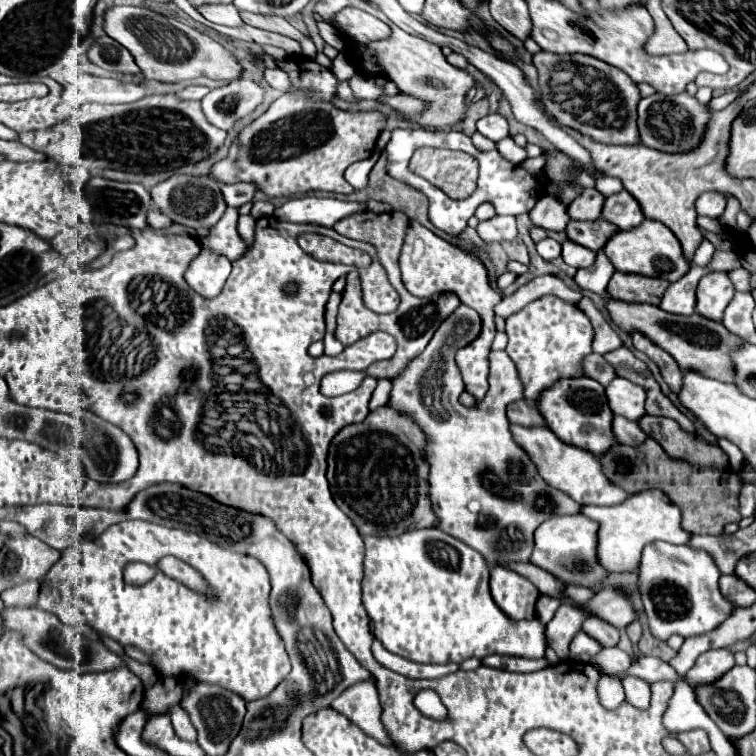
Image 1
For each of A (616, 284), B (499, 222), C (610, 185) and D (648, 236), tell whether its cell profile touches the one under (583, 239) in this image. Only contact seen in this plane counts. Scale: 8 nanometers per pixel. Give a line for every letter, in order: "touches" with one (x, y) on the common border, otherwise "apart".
A: apart
B: apart
C: apart
D: touches (607, 239)

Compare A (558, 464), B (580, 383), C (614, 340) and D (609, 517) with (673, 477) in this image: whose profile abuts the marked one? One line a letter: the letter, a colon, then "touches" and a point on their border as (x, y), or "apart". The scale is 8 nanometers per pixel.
A: touches (609, 480)
B: touches (606, 450)
C: apart
D: touches (671, 501)

